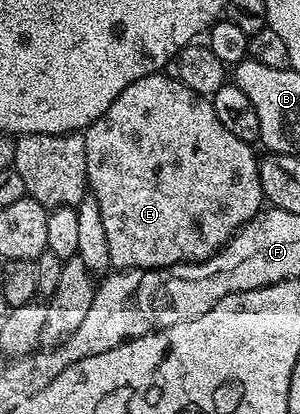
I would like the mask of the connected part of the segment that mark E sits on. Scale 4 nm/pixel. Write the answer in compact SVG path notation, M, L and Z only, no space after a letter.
M157 72L150 76L142 76L142 80L134 80L122 93L83 131L86 144L86 172L88 173L88 189L91 197L98 200L98 208L102 212L102 228L106 228L106 244L110 244L110 263L116 270L158 270L173 266L179 262L200 262L216 253L221 246L228 245L228 239L240 227L255 218L262 209L264 193L258 176L258 154L247 142L238 140L218 120L218 112L214 112L211 101L205 95L186 88L186 84L178 84L178 80L168 77L167 73Z

